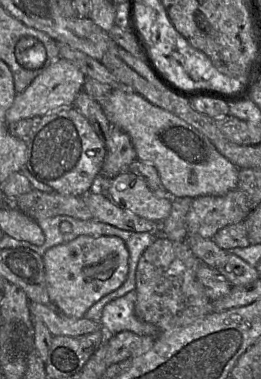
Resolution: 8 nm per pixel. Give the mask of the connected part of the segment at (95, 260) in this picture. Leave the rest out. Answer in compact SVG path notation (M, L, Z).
M81 235L74 240L50 248L43 261L51 304L73 318L84 318L87 311L101 298L116 291L125 282L129 271L129 252L124 241L117 236L93 237Z

